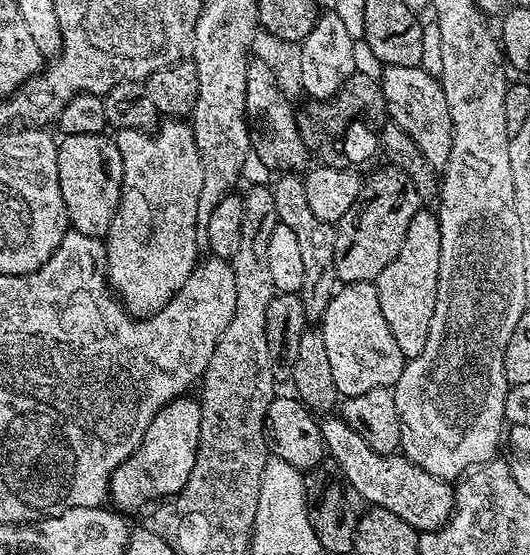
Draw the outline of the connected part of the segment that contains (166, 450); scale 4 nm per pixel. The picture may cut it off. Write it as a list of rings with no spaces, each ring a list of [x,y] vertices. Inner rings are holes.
[[[183,396],[174,398],[167,406],[160,408],[148,424],[148,432],[144,432],[144,440],[112,472],[110,477],[109,501],[119,511],[138,510],[141,506],[149,507],[165,499],[171,498],[184,484],[188,484],[188,476],[192,476],[192,464],[196,464],[196,452],[200,444],[200,416],[202,407],[197,397]]]

